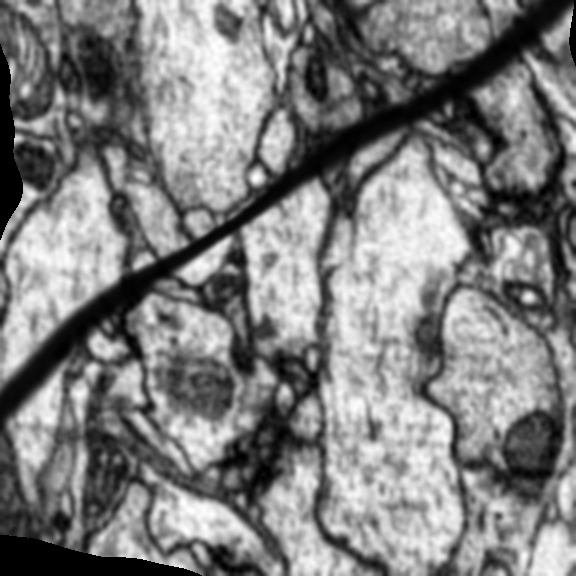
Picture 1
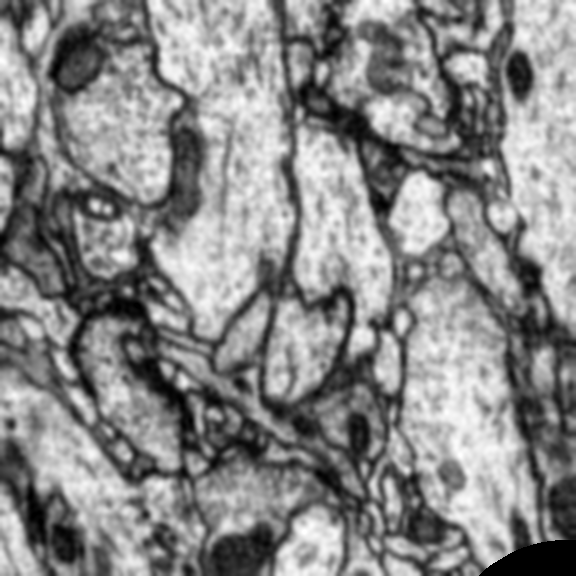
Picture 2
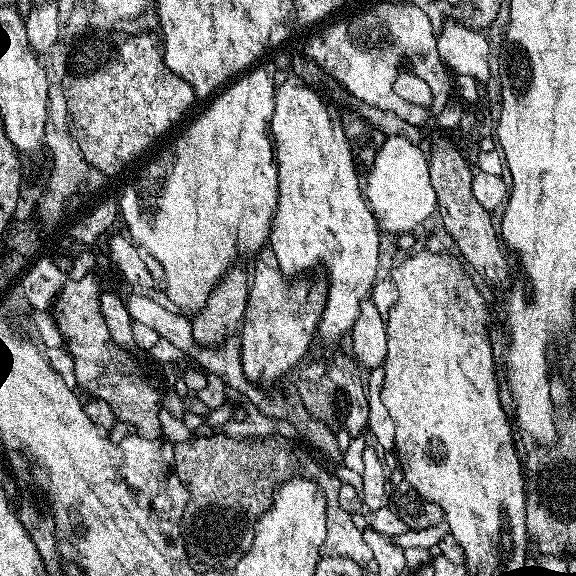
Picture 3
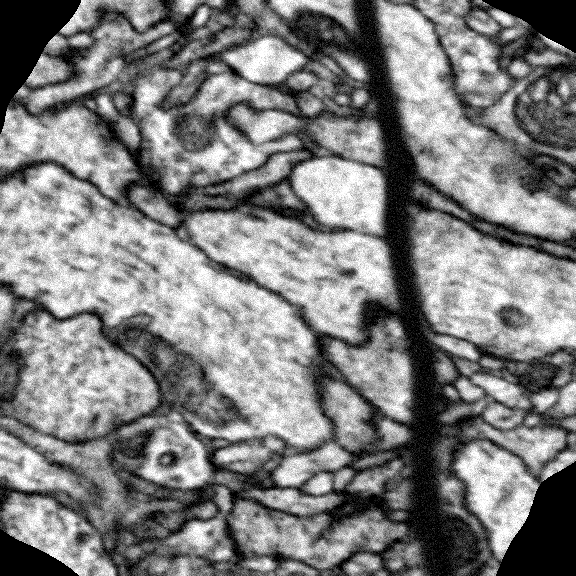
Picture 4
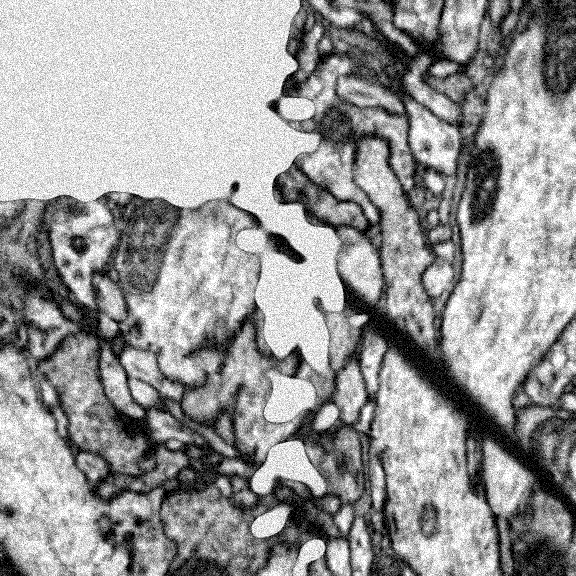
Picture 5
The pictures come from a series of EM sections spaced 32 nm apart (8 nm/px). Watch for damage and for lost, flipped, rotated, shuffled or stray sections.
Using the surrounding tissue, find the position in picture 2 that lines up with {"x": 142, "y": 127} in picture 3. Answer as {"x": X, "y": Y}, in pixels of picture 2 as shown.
{"x": 131, "y": 134}

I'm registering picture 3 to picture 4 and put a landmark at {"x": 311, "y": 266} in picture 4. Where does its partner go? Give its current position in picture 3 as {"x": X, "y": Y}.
{"x": 323, "y": 207}

